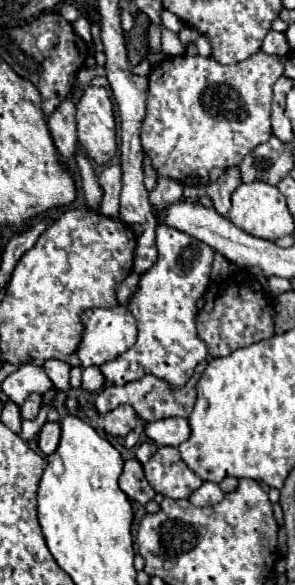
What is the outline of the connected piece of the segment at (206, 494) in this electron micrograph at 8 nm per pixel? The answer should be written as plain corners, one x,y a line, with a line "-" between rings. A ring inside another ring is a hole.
204,482
198,490
190,494
188,500
192,502
192,506
212,506
212,504
218,504
222,498
224,498
224,492
220,490
218,484

